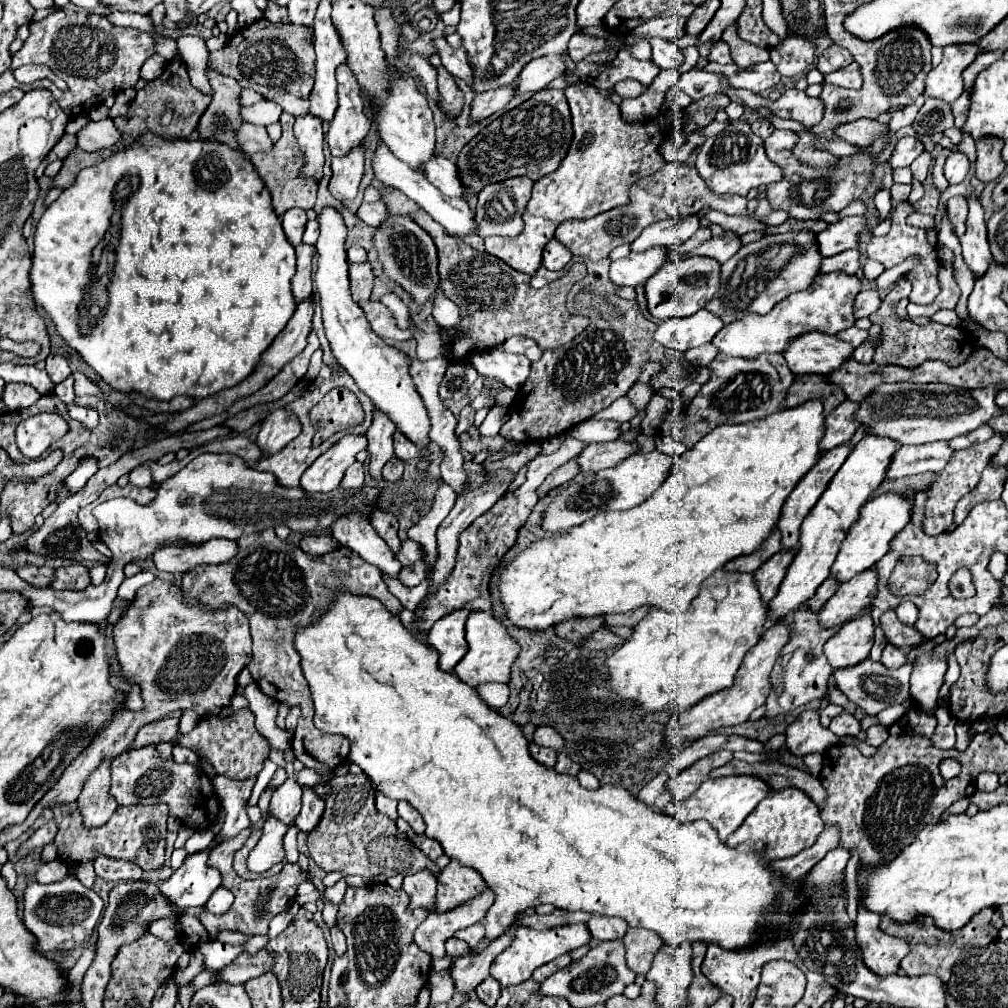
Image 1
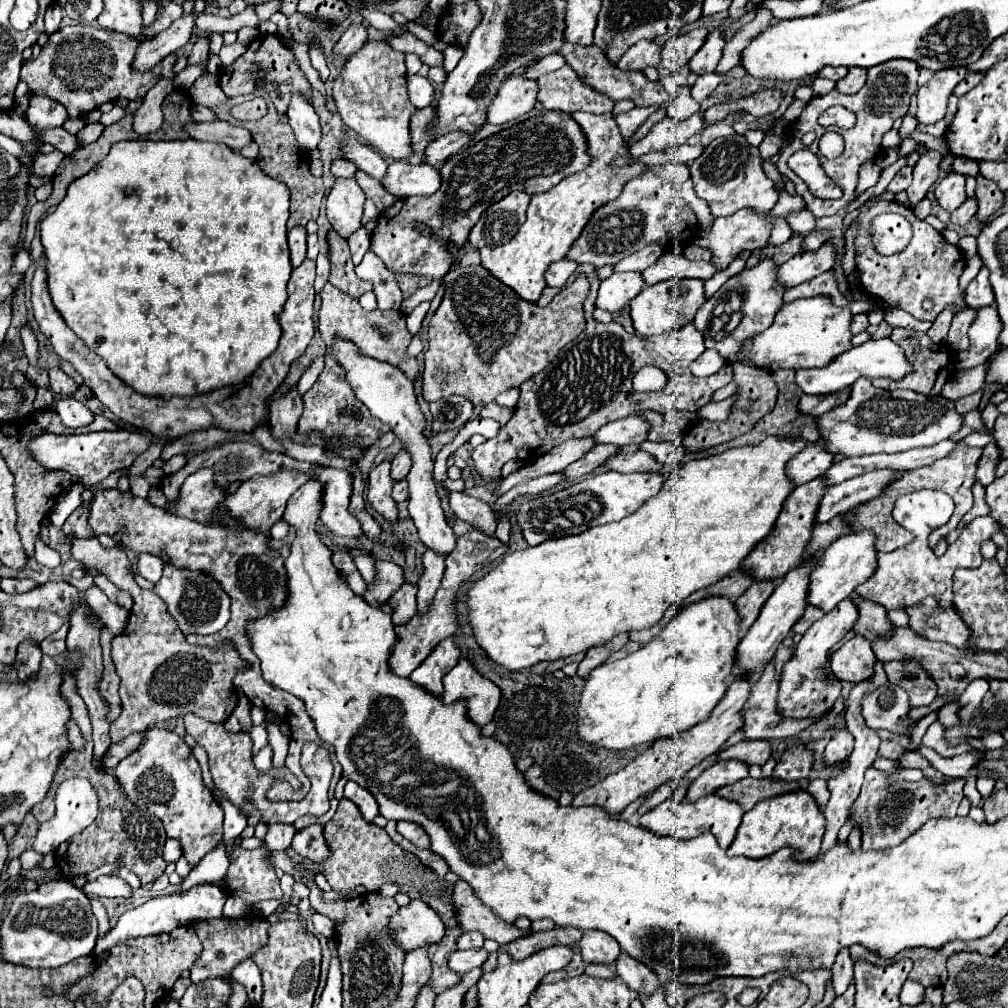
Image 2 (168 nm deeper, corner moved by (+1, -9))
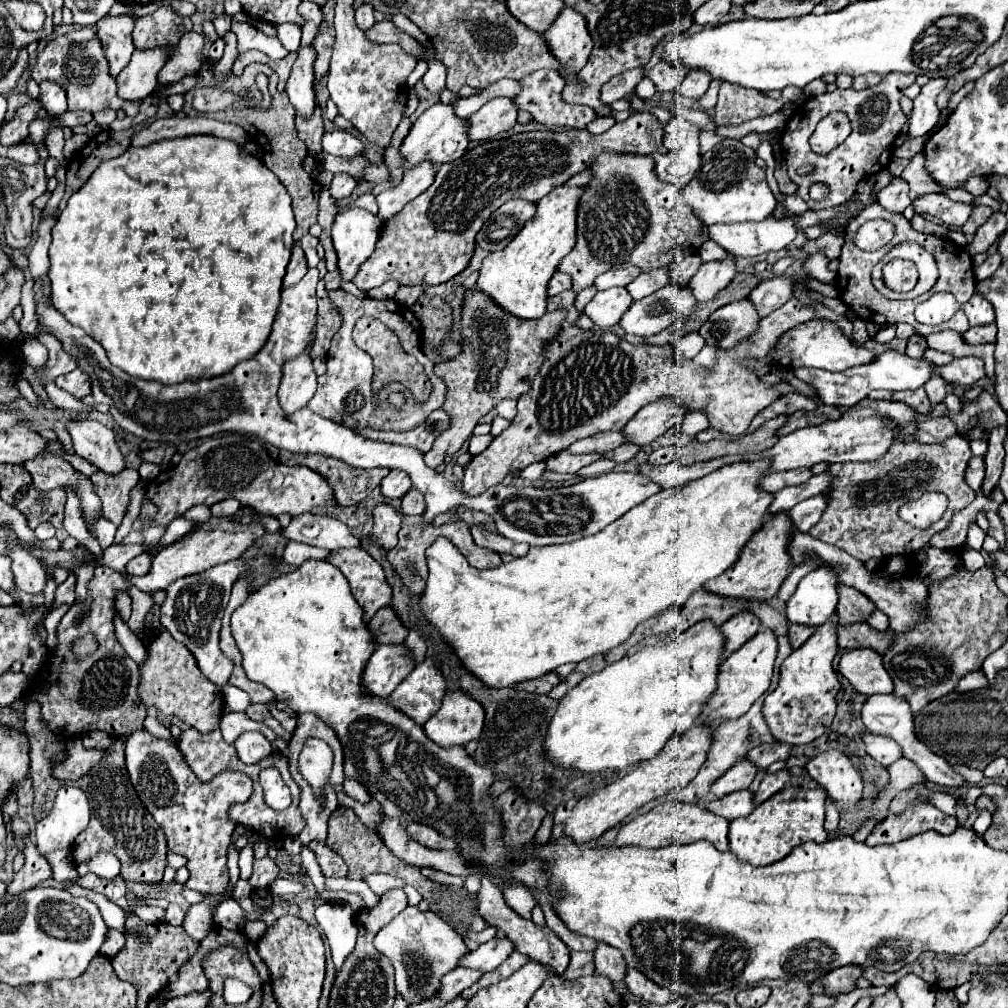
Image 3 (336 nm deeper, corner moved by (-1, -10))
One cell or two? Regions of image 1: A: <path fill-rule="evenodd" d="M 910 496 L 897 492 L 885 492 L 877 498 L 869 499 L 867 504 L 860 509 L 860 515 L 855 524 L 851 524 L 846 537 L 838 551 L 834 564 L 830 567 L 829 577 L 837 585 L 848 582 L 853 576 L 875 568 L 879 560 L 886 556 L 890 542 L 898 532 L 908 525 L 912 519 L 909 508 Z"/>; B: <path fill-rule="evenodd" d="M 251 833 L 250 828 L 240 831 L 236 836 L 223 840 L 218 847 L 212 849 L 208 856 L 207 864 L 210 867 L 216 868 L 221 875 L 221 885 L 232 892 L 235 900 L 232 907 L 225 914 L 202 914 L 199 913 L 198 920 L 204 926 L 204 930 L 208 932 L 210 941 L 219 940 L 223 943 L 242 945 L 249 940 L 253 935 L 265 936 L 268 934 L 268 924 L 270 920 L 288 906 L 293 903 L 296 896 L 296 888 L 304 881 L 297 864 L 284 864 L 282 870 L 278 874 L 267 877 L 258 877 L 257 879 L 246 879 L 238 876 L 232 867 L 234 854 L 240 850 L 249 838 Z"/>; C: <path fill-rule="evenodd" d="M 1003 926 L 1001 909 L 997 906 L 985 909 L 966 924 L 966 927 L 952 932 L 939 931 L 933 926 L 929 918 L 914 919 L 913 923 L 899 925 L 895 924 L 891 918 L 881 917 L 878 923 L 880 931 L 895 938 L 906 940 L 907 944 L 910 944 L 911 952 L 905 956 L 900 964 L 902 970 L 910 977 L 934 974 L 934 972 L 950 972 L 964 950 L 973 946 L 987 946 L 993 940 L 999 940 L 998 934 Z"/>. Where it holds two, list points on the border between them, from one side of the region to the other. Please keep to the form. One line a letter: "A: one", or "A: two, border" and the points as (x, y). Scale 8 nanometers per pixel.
A: one
B: two, border (248, 937), (235, 931), (223, 930), (216, 937), (218, 939)
C: one

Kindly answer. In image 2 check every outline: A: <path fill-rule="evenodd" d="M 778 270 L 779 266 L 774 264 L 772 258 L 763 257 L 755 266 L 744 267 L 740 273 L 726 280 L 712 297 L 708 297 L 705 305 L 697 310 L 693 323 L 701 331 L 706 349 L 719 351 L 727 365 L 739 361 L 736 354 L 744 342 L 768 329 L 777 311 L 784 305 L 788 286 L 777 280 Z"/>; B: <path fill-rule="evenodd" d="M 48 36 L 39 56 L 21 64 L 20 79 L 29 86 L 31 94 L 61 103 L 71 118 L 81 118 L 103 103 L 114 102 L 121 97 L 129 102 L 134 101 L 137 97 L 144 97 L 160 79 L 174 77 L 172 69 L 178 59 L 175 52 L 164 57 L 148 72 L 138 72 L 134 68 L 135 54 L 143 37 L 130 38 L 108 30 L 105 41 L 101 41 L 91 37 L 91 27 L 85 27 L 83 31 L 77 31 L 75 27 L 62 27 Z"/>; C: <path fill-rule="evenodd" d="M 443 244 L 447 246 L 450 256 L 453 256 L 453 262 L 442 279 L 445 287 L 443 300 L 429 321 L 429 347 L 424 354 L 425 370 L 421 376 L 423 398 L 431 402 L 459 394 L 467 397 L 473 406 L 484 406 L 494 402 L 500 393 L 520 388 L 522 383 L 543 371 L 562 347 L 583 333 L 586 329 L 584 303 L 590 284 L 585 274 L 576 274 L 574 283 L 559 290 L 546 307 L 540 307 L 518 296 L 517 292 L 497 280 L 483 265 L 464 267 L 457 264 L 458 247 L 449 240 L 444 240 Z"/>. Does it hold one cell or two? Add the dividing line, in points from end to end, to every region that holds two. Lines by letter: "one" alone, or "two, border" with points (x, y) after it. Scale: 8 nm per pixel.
A: one
B: one
C: one

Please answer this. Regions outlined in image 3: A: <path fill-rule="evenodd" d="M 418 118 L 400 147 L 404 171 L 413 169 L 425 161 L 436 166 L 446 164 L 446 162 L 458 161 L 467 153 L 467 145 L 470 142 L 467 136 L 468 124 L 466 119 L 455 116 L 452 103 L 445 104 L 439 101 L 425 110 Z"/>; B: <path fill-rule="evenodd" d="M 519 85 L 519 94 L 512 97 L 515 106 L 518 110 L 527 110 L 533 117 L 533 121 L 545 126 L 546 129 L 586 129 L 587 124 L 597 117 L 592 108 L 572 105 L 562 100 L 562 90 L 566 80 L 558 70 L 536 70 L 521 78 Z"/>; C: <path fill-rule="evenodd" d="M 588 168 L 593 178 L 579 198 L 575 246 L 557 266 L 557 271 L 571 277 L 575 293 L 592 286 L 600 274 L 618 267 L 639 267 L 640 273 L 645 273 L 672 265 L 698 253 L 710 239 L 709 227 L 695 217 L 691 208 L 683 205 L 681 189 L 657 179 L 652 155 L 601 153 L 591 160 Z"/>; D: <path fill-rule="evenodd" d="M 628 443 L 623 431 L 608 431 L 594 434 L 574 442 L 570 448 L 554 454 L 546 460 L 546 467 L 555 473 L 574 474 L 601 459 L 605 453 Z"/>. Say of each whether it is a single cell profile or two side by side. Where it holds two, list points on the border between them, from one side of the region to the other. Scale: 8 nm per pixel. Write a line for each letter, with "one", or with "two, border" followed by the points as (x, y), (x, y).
A: one
B: one
C: one
D: two, border (567, 451), (573, 453), (597, 452), (602, 456)

